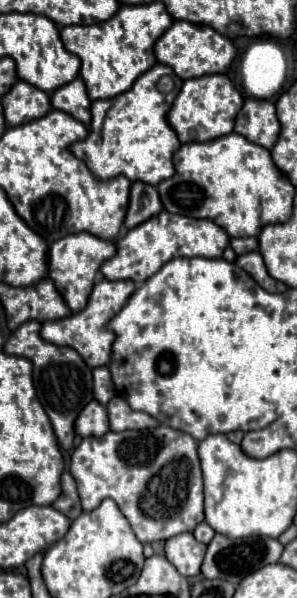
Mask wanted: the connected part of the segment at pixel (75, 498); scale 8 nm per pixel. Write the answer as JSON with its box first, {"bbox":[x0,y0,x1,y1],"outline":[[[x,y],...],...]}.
{"bbox":[52,472,82,520],"outline":[[[64,472],[64,476],[62,476],[62,494],[60,494],[60,498],[52,506],[58,512],[66,514],[70,520],[74,520],[74,518],[78,518],[82,514],[76,480],[70,476],[70,472]]]}

